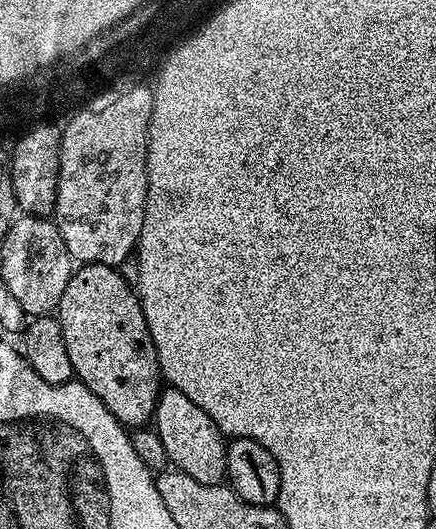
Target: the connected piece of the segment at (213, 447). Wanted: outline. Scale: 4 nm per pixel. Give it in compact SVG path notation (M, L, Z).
M172 388L162 389L157 397L155 429L159 440L163 440L163 448L167 448L170 463L191 476L191 480L212 486L222 485L226 481L226 435L222 434L211 416L207 416L207 412L203 412L203 408L199 408L199 404L193 403L188 396L183 396L183 392Z

